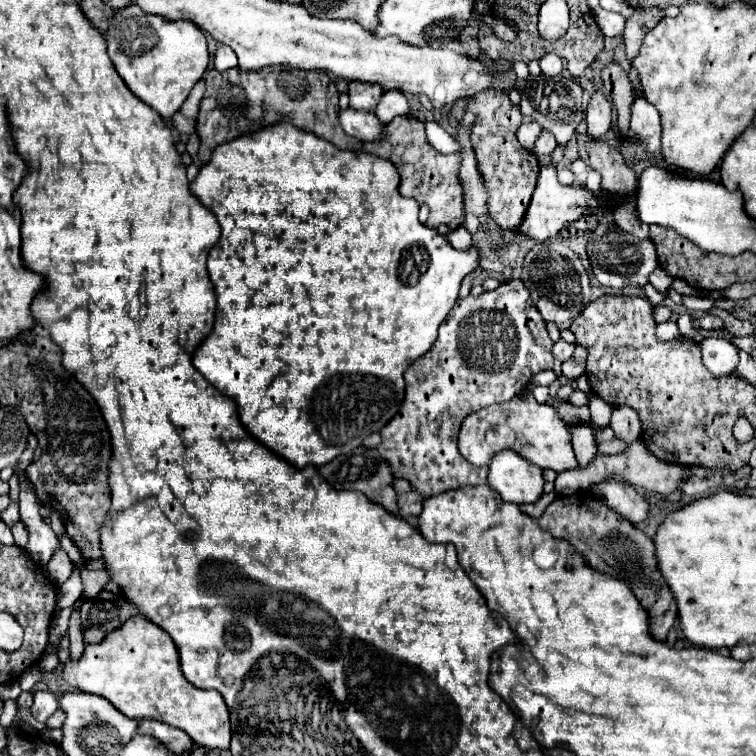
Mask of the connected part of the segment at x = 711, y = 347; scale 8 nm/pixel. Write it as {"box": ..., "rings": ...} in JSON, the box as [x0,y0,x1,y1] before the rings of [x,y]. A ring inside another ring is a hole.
{"box":[699,337,738,376],"rings":[[[708,337],[699,344],[702,361],[712,376],[730,376],[730,370],[738,364],[738,348],[718,337]]]}

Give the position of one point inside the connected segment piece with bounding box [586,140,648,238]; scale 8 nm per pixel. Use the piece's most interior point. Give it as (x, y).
(618, 180)

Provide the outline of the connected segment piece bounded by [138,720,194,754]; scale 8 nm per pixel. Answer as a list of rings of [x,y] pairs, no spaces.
[[[140,720],[138,732],[158,738],[176,754],[180,754],[182,750],[190,750],[194,746],[192,738],[186,732],[180,732],[180,728],[172,728],[164,722],[158,722],[158,720]]]

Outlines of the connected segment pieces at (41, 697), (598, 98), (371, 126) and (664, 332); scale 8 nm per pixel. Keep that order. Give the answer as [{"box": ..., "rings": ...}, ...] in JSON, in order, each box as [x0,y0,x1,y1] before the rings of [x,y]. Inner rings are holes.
[{"box":[32,692,58,724],"rings":[[[34,692],[34,704],[32,704],[32,716],[44,724],[48,716],[52,716],[58,710],[58,698],[52,692]]]},{"box":[586,94,612,138],"rings":[[[592,94],[588,108],[586,108],[586,122],[588,122],[588,134],[592,138],[600,138],[610,130],[612,120],[612,104],[604,98],[604,94]]]},{"box":[338,108,384,140],"rings":[[[352,108],[340,110],[338,122],[346,134],[358,140],[376,140],[382,136],[382,128],[384,128],[384,124],[376,118],[374,112],[360,112]]]},{"box":[656,320,681,342],"rings":[[[672,320],[662,322],[662,324],[656,326],[656,338],[658,338],[660,342],[668,342],[668,340],[674,340],[674,338],[678,338],[678,336],[681,336],[680,330],[678,330],[676,322],[672,322]]]}]

